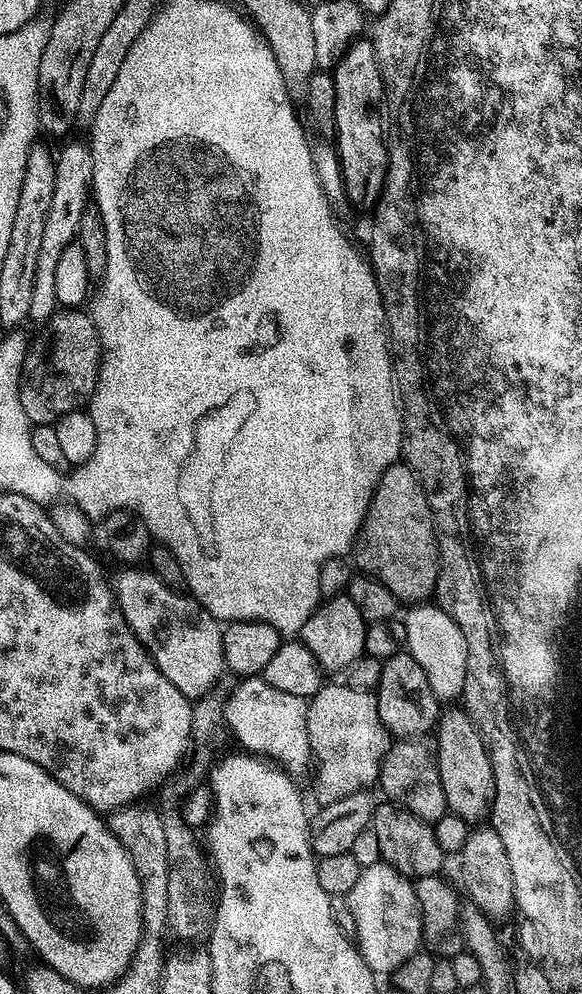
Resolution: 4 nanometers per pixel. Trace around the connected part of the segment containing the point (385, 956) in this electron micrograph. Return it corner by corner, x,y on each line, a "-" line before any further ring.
383,862
376,864
365,863
358,874
358,880
348,891
347,902
350,912
354,916
354,943
360,949
366,966
370,966
373,974
390,974
406,962
415,952
421,951
422,941
420,938
420,907
416,901
416,889
409,877
403,876
398,870

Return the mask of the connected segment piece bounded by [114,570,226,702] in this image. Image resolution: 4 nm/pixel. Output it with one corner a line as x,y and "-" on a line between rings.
124,570
117,580
114,580
114,591
116,594
116,602
119,604
122,614
126,618
126,622
130,626
130,630
139,638
140,644
145,648
146,651
152,655
152,660
156,663
156,669
166,677
167,680
174,686
178,686
178,690
184,696
187,696
189,700
196,702
201,698
207,697
208,692
216,683
220,680
220,675
225,675
226,669
224,666
224,634
222,631
221,621
218,621
209,614
203,606
200,605
196,600
193,600
191,595
185,594
183,591
175,588
168,588
161,582
157,576
152,575
151,571
144,570
144,572
136,572
140,570

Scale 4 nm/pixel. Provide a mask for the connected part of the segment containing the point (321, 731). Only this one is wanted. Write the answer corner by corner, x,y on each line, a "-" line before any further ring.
346,682
325,683
307,701
306,730
312,747
314,776
312,792
317,805
338,802
355,792
371,789
380,779
380,767
390,747
390,733
378,714
371,691
354,689

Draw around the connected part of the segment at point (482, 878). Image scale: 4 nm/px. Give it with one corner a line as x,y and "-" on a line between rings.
480,827
469,831
462,850
447,853
442,872
461,893
464,891
477,904
472,903
478,909
479,915
487,917
489,921
498,922
514,912
516,903
512,893
510,866
506,862
506,852
498,834
493,832
491,827

